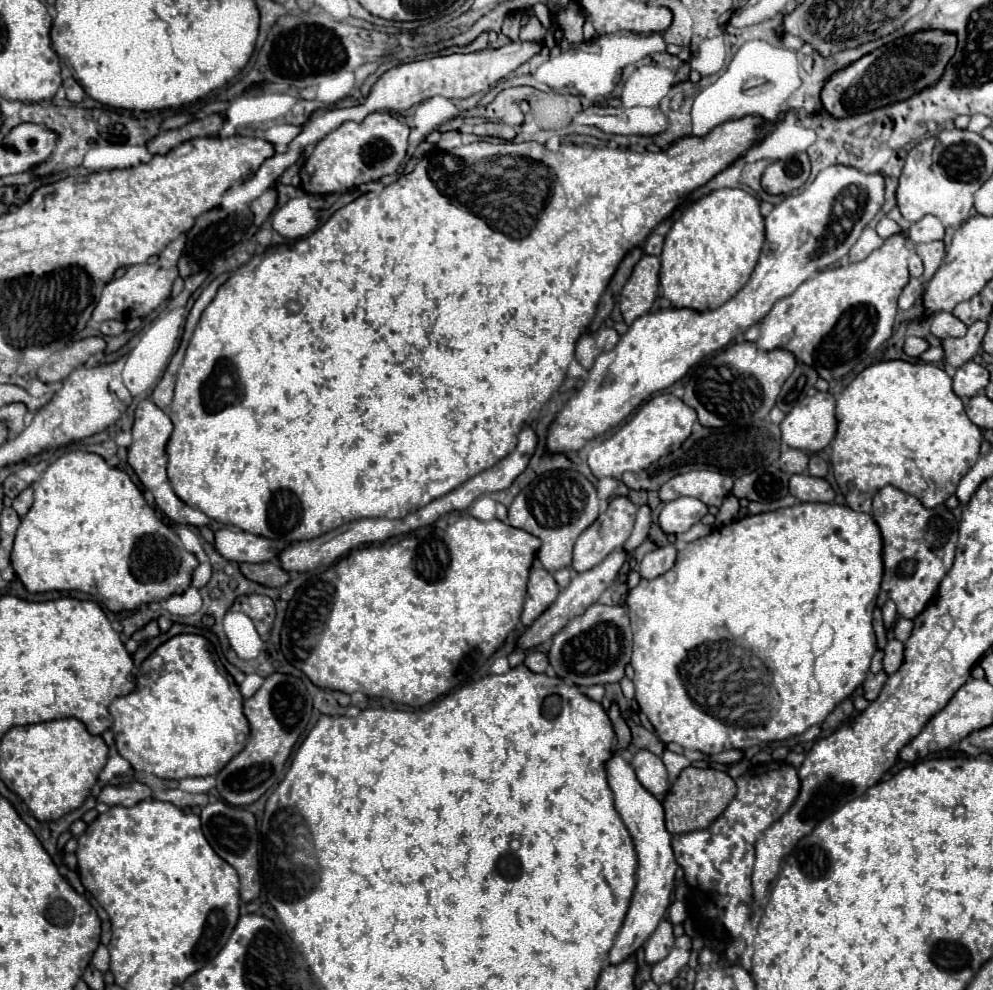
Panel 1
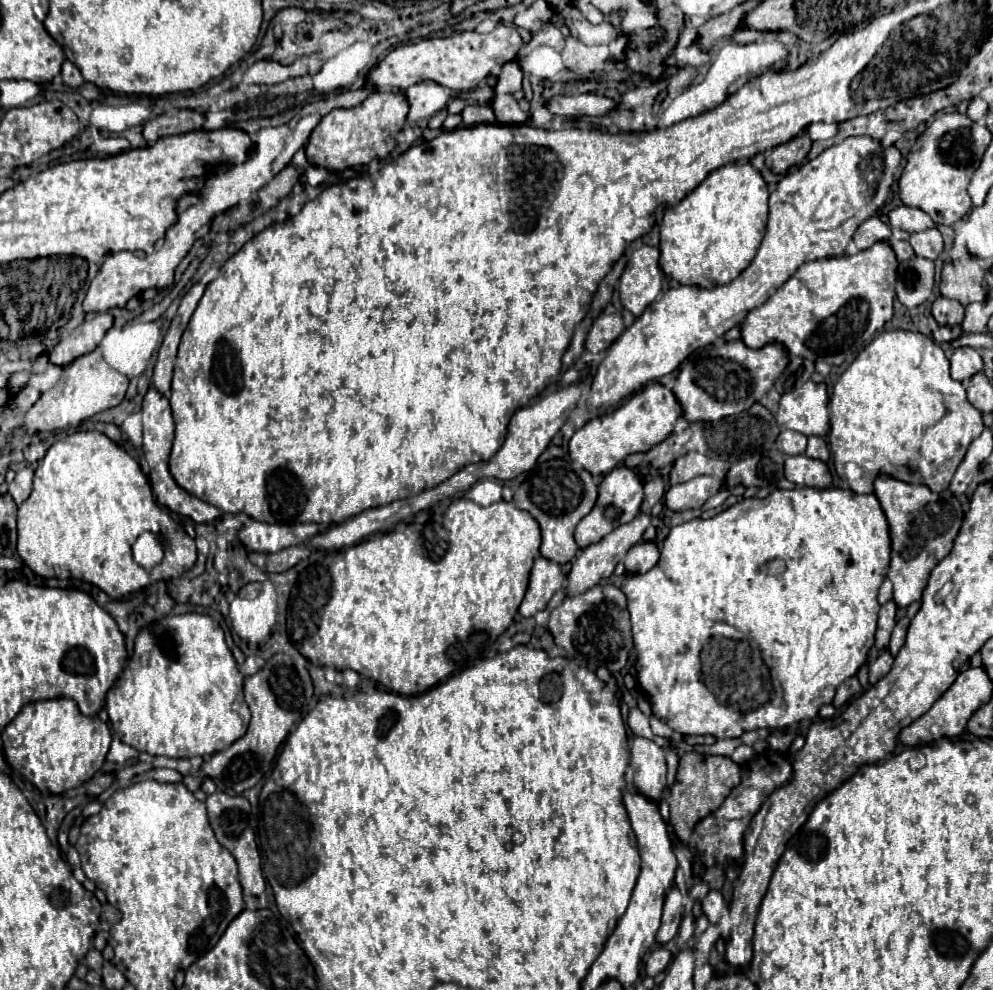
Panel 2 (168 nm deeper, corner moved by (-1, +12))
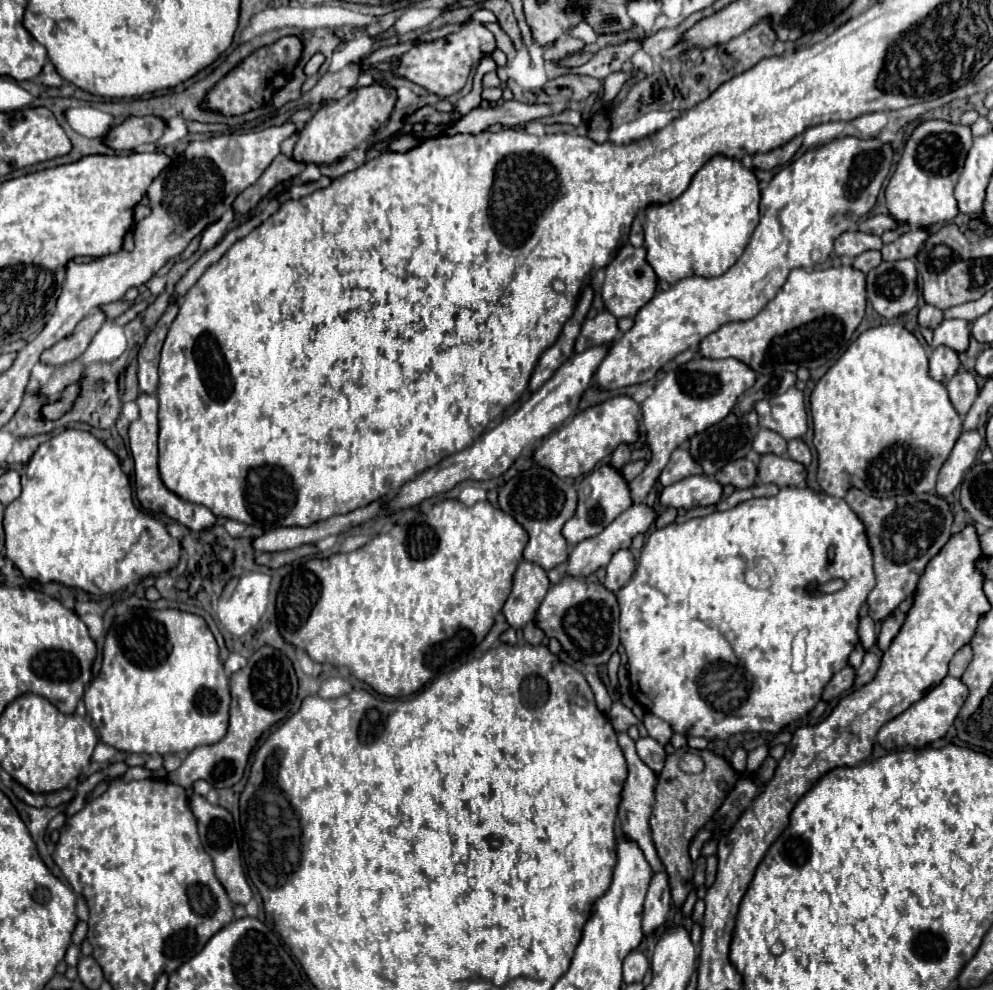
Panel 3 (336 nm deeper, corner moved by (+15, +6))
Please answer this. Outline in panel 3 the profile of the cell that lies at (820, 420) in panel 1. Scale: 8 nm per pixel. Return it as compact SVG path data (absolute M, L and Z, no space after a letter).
M796 386L788 392L756 404L760 426L778 432L786 440L802 438L808 430L808 416L804 406L804 394Z

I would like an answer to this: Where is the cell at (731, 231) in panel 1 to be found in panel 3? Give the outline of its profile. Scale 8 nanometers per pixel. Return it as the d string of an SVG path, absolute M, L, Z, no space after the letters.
M714 156L712 160L708 160L694 174L688 190L682 196L678 196L668 204L650 206L646 210L646 222L644 222L644 238L646 238L644 248L648 254L646 260L654 268L658 280L676 284L678 280L688 276L702 276L702 278L722 276L744 252L758 224L758 202L760 202L760 190L752 170L742 168L738 160L726 156Z

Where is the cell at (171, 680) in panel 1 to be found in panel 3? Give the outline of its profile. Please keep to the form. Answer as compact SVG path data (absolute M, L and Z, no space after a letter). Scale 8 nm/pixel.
M120 608L106 634L102 670L88 686L84 704L100 740L122 752L166 756L192 752L192 748L222 740L228 730L228 676L224 674L216 640L204 618L180 610Z

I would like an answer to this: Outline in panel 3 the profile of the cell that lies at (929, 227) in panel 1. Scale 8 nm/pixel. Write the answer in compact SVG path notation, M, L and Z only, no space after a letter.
M876 214L876 216L870 216L870 218L866 218L866 220L862 220L860 224L858 224L858 230L862 230L862 232L874 232L874 234L878 234L878 236L882 236L884 232L888 232L888 230L894 230L898 226L898 222L890 216L890 214Z

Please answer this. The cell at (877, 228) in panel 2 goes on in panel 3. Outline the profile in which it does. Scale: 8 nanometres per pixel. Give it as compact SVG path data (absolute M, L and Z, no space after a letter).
M848 230L834 242L834 254L844 260L852 260L866 250L880 250L880 248L882 248L880 236L866 234L860 230Z

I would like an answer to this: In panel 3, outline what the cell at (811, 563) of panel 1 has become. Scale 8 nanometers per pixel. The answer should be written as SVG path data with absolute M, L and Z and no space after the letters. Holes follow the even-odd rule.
M784 488L772 498L752 498L724 512L716 510L714 514L704 516L704 518L692 518L684 524L674 522L674 524L668 524L666 528L654 530L642 548L642 556L638 560L632 580L616 594L618 604L620 604L620 644L624 646L626 656L628 656L630 684L636 686L630 690L640 706L644 706L648 712L668 722L674 732L680 732L684 736L702 736L706 740L714 740L714 738L726 740L728 736L744 732L744 730L752 730L752 732L762 730L762 732L776 734L790 722L804 718L820 702L822 690L830 682L830 678L840 668L848 666L848 656L858 644L857 628L860 606L864 604L868 592L872 590L872 584L876 584L874 568L872 568L872 550L868 548L864 524L860 524L860 518L856 516L856 512L852 512L852 508L848 508L846 500L828 496L824 492L818 494L810 488ZM834 578L842 578L846 586L834 594L820 594L816 598L806 592L808 584L828 582Z

